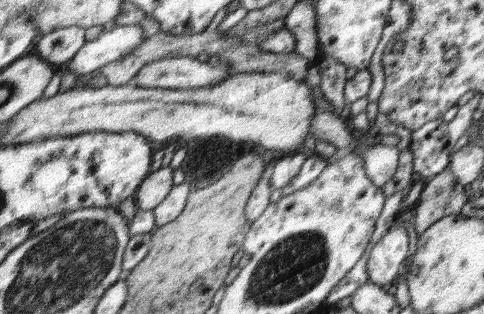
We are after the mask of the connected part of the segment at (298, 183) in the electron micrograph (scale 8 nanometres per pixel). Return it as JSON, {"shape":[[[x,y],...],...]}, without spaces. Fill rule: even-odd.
{"shape":[[[315,154],[308,157],[299,173],[282,188],[272,188],[270,203],[277,203],[282,197],[291,195],[300,189],[307,188],[312,181],[319,179],[320,173],[327,167],[326,158]]]}

